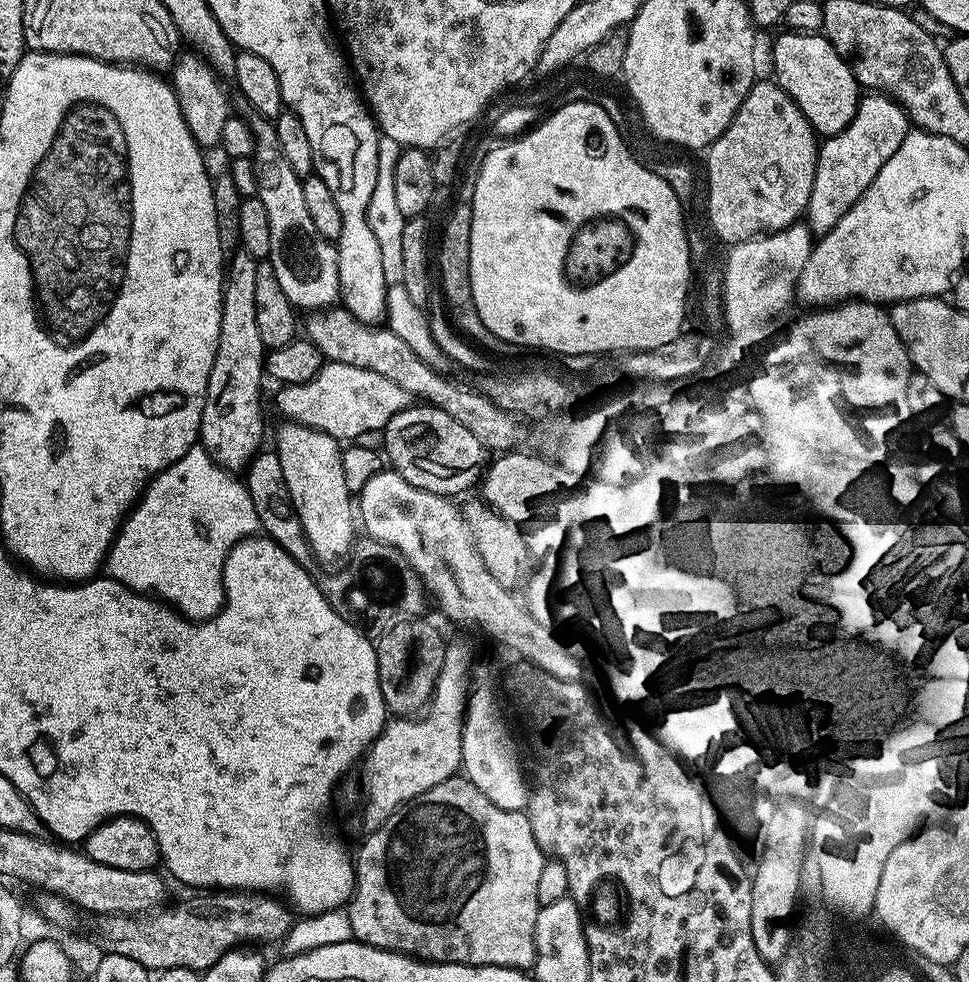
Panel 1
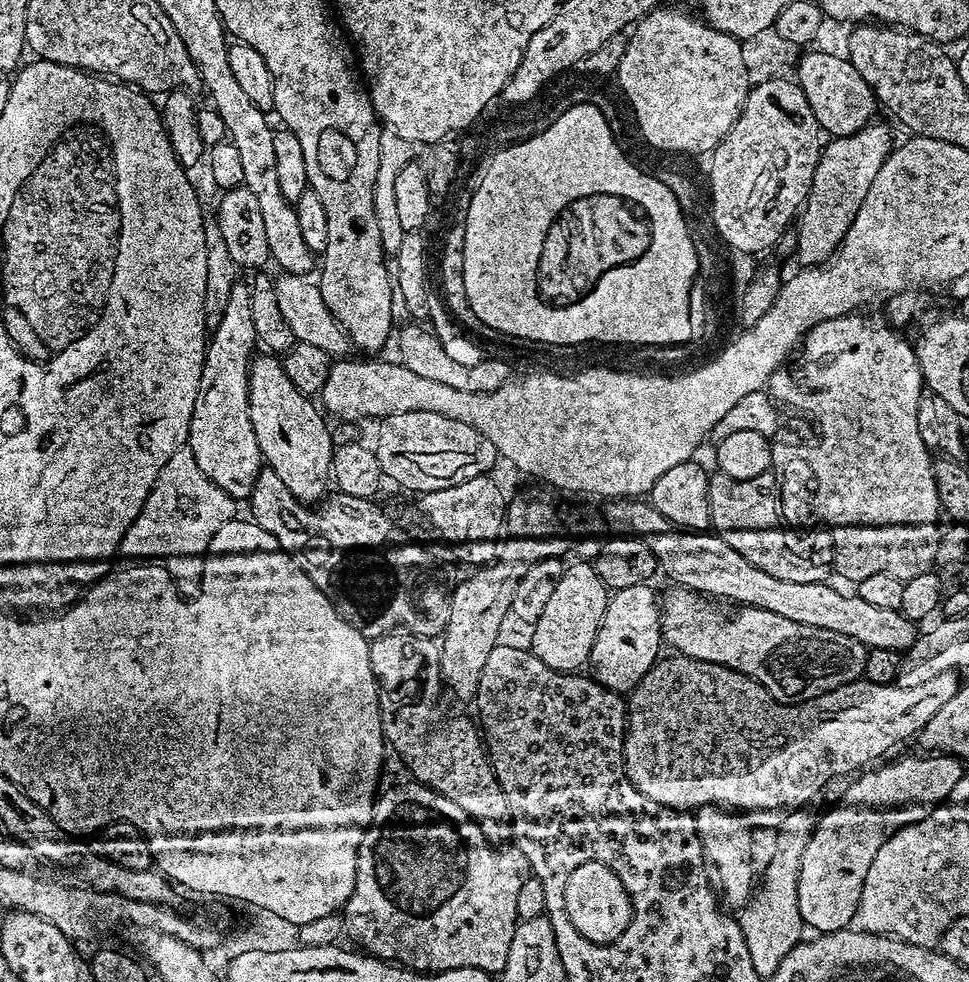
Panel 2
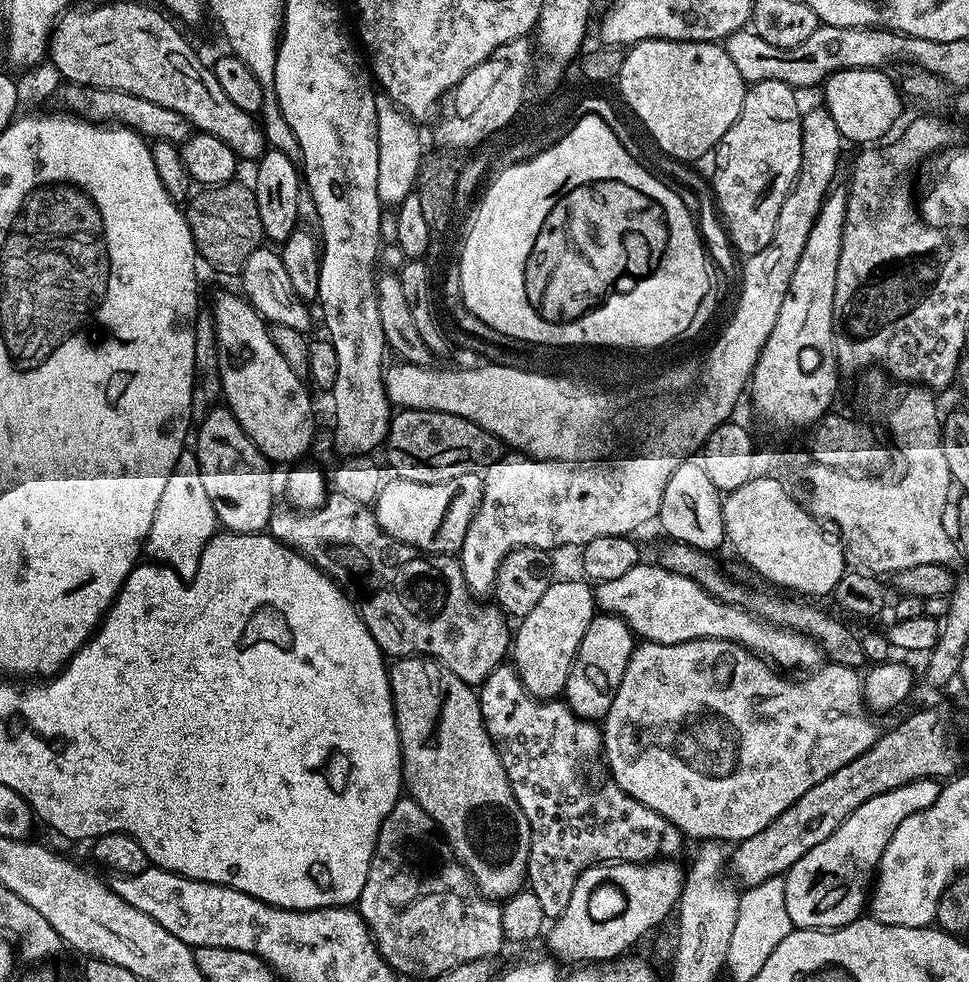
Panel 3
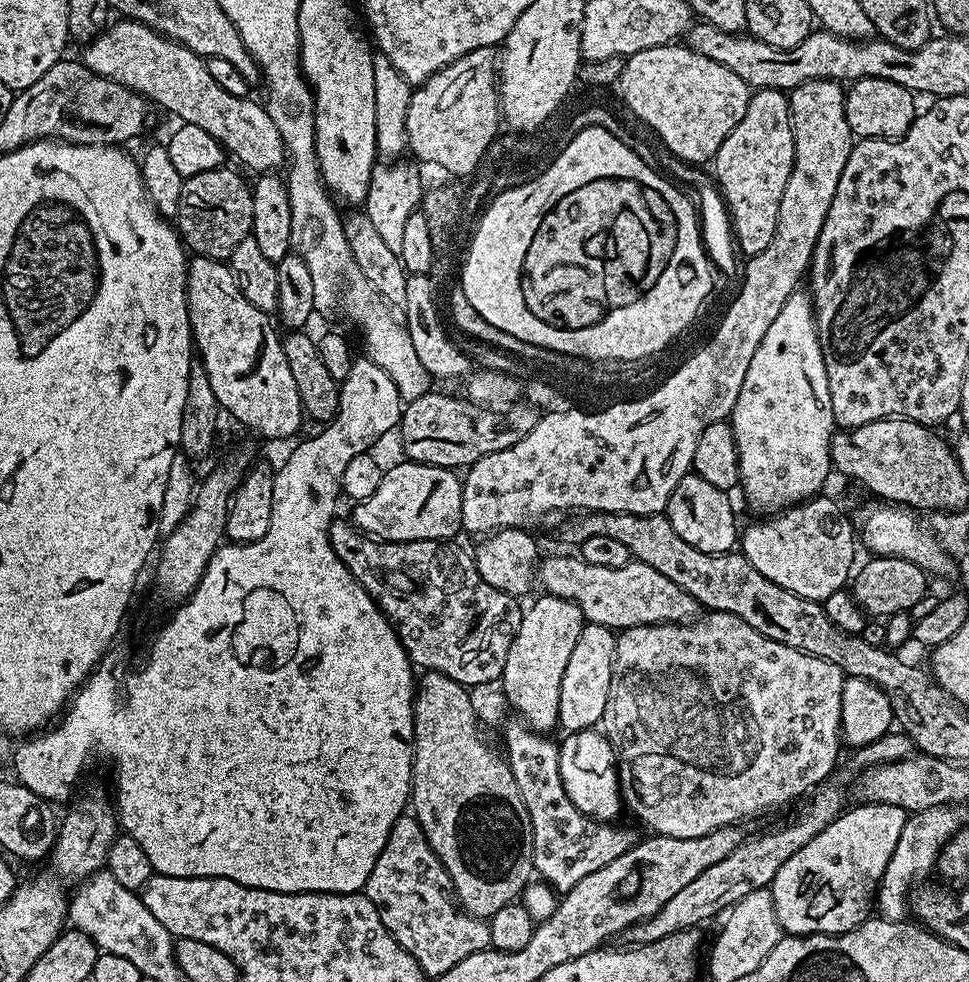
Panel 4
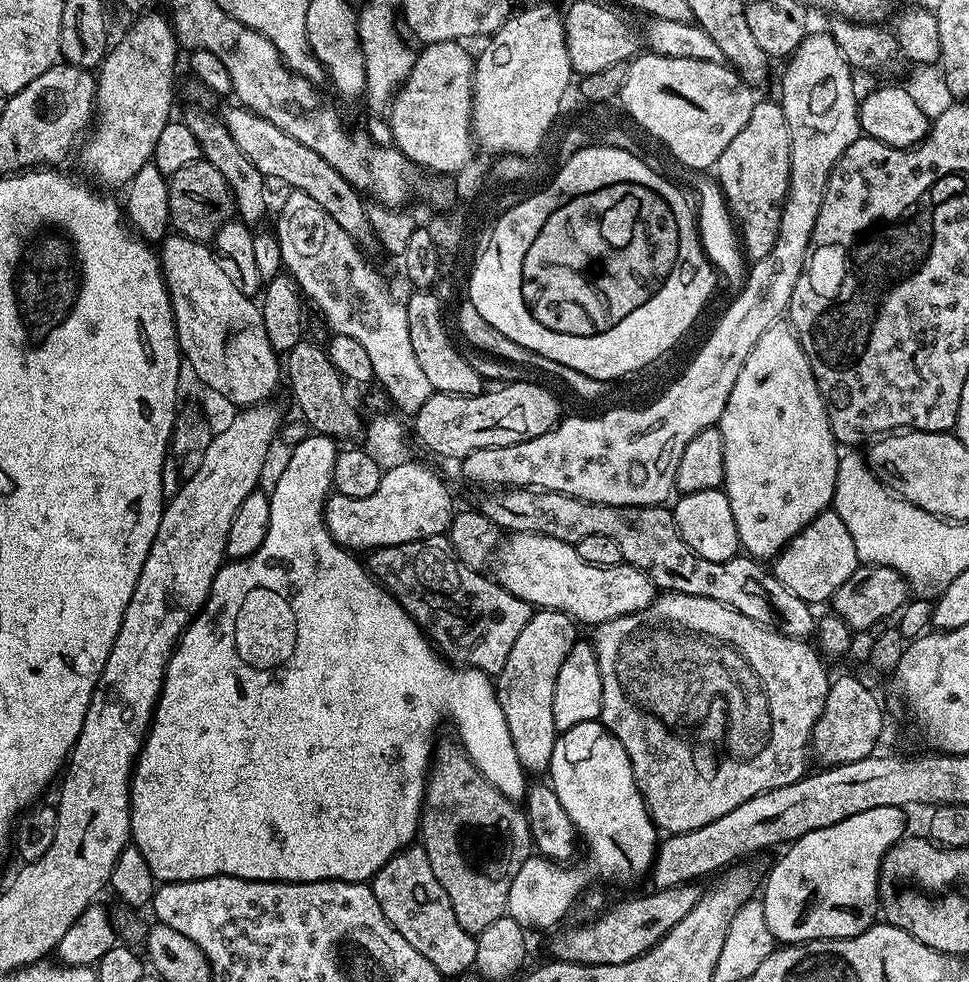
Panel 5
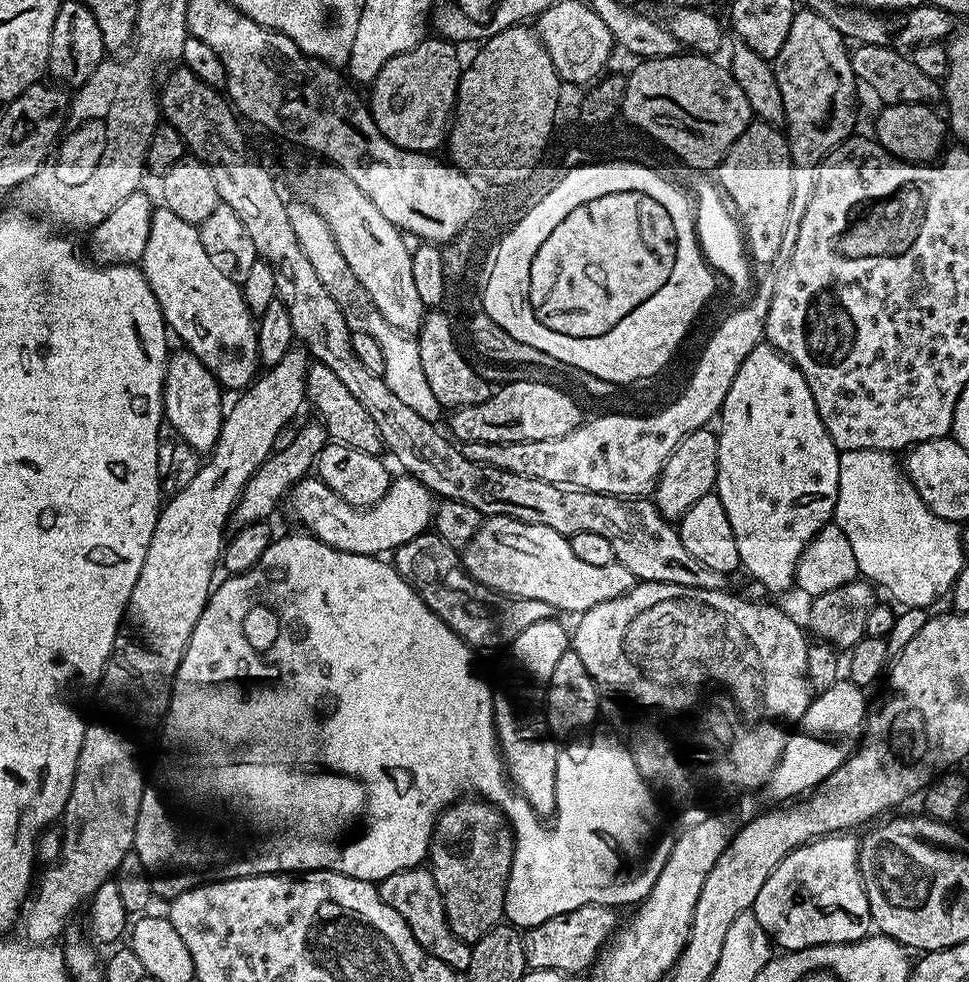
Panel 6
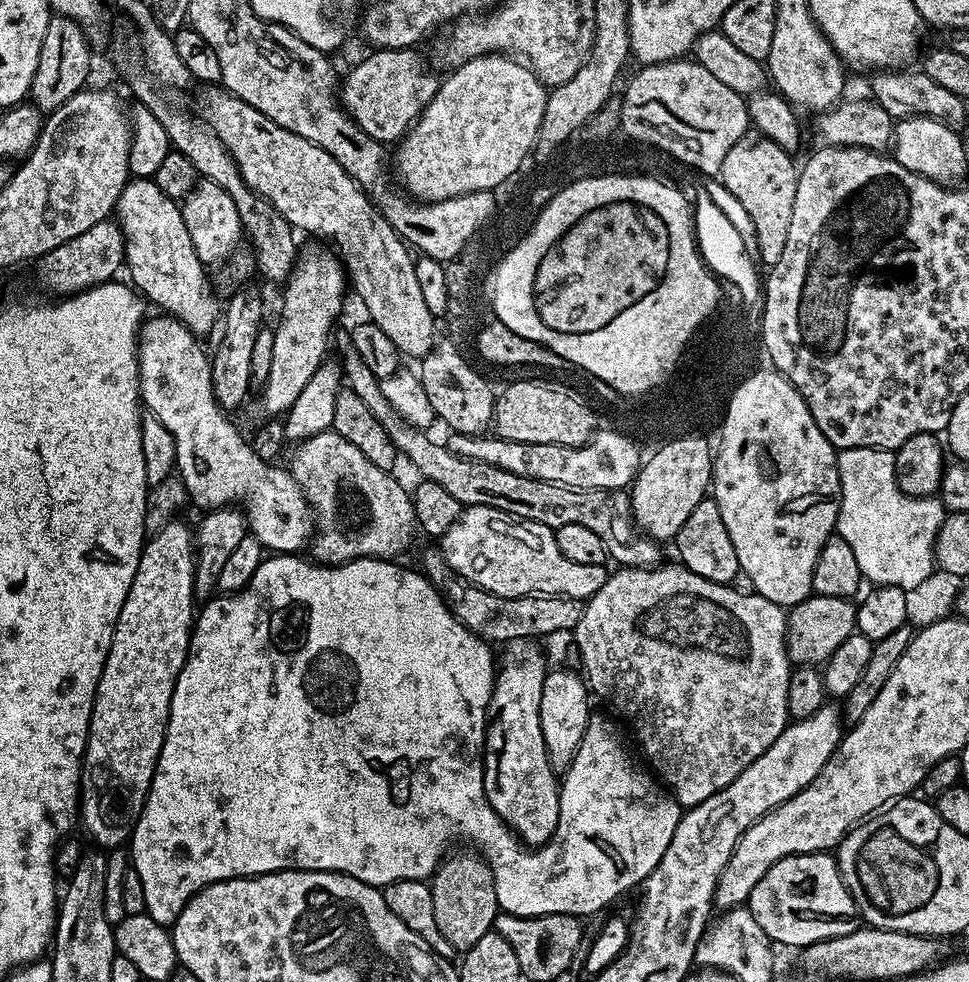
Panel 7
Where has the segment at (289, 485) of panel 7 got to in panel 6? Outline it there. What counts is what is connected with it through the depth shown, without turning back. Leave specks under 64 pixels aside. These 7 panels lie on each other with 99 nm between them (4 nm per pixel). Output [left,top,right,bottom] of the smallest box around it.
[164,351,434,556]

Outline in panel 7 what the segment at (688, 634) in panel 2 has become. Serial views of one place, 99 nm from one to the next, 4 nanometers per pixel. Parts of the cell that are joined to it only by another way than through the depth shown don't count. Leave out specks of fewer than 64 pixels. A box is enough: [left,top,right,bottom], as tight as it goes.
[438,506,610,602]

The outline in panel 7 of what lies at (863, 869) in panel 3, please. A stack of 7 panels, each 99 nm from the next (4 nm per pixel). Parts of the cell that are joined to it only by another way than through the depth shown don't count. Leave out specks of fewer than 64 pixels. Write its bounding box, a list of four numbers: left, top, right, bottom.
[746,852,862,950]

